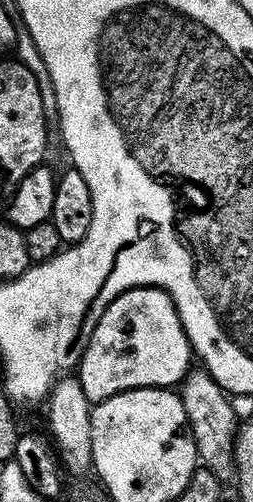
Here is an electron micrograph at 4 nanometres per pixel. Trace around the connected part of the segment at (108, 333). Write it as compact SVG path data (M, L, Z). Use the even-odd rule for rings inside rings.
M131 288L98 313L77 364L77 379L88 399L98 402L130 388L178 385L192 367L191 360L193 349L169 293L162 288Z

